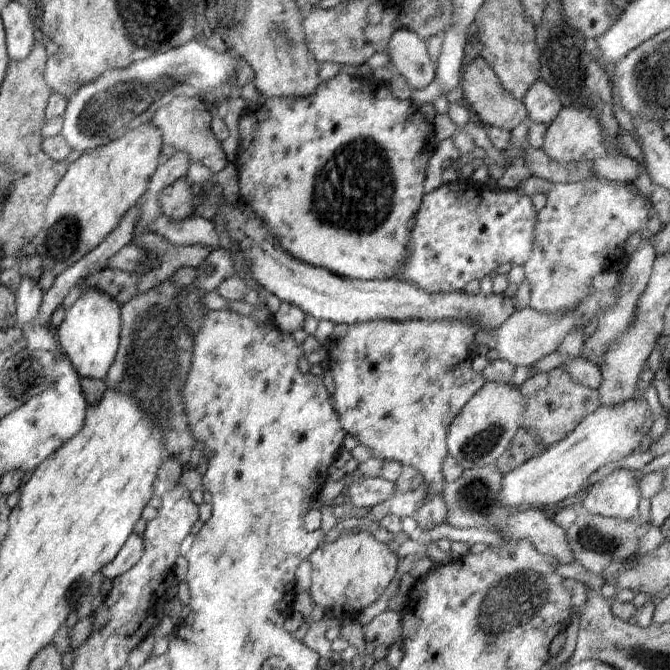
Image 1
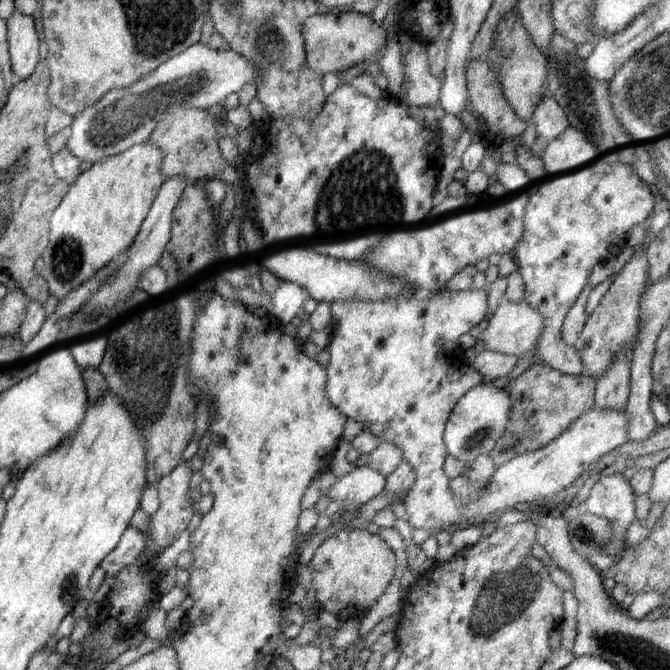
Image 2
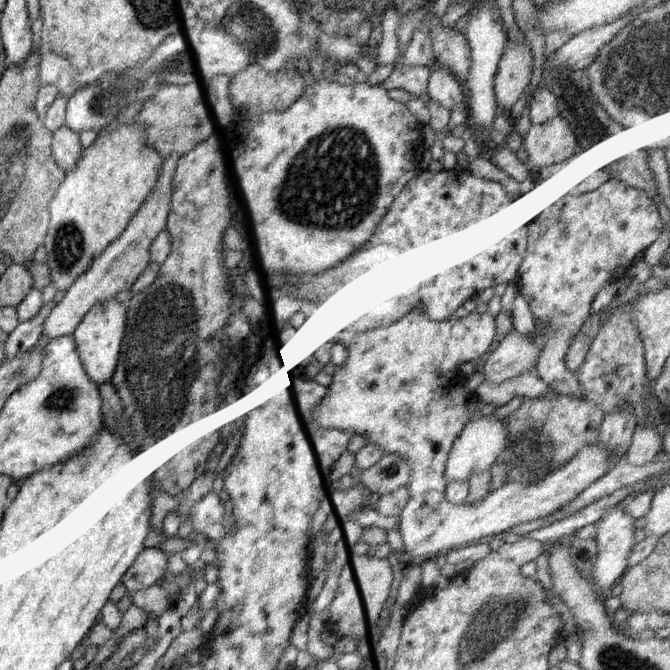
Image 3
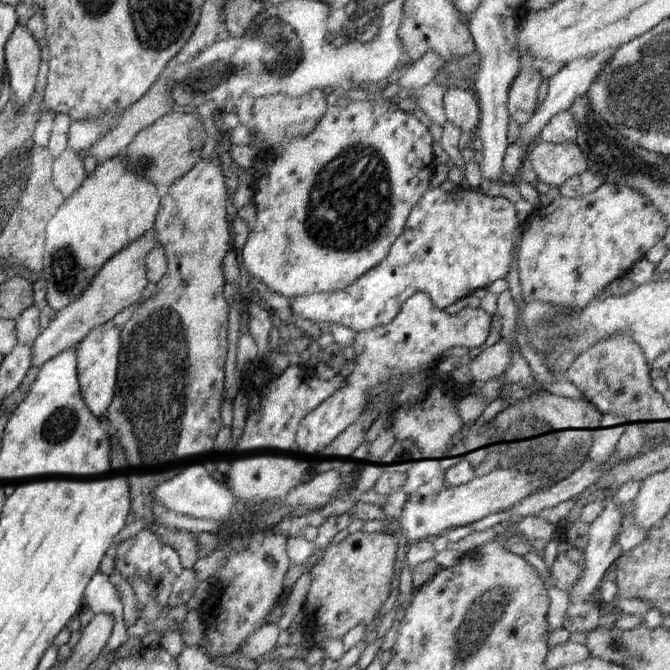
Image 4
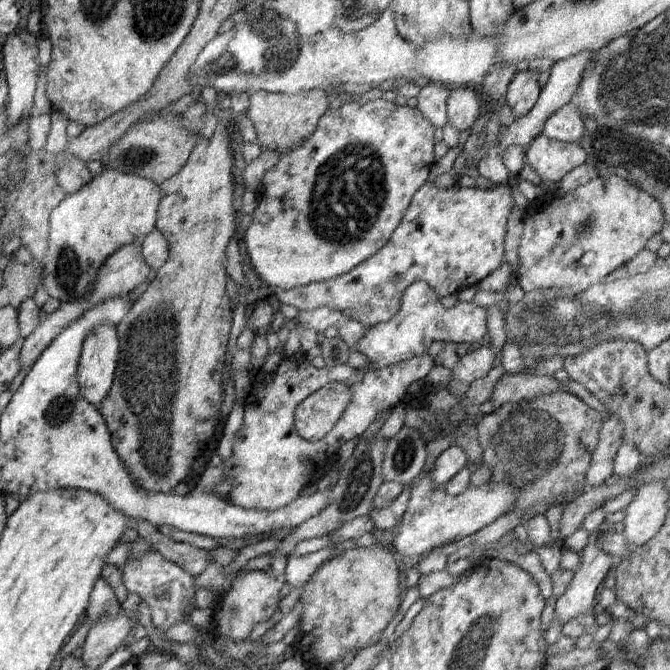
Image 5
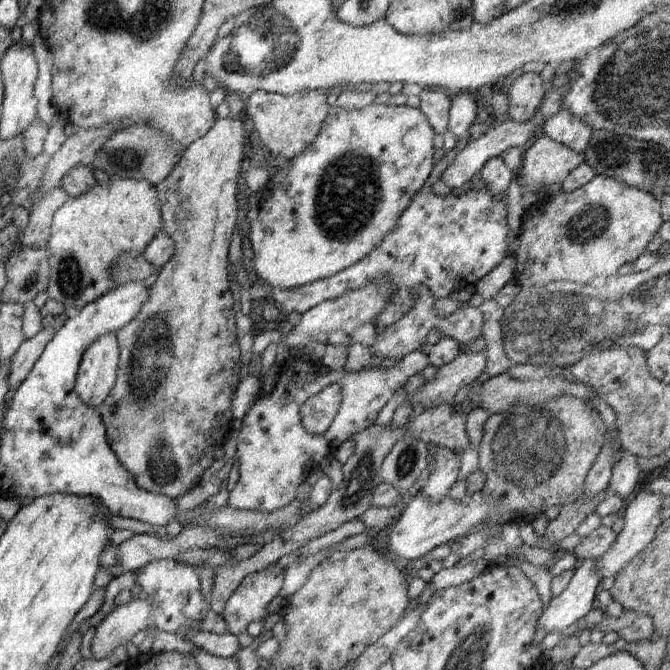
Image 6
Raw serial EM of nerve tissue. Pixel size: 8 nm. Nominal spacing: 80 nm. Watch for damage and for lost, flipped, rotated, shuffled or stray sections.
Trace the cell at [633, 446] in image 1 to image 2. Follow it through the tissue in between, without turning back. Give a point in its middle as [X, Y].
[397, 367]

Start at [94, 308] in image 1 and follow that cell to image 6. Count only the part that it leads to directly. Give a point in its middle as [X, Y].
[97, 377]

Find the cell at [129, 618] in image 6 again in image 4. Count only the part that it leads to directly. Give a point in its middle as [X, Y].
[94, 640]

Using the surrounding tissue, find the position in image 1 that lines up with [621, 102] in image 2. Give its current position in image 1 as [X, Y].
[618, 92]

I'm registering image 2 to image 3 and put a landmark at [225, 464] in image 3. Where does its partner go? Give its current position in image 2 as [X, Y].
[207, 451]

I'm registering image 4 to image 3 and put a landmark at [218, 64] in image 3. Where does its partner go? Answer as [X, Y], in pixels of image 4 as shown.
[244, 81]

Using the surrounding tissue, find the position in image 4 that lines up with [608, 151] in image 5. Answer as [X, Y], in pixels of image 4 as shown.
[609, 160]

